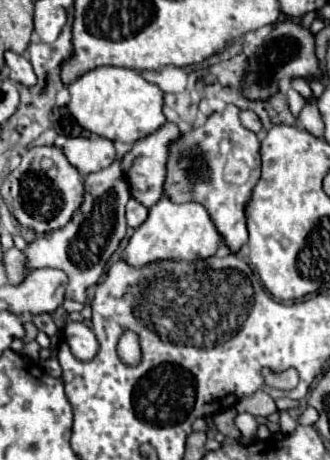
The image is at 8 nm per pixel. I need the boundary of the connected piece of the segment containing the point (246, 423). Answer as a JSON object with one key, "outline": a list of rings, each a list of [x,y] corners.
{"outline":[[[238,413],[236,419],[234,419],[234,423],[236,423],[236,427],[242,433],[240,443],[250,443],[252,437],[254,437],[254,433],[256,433],[256,419],[250,413]]]}

